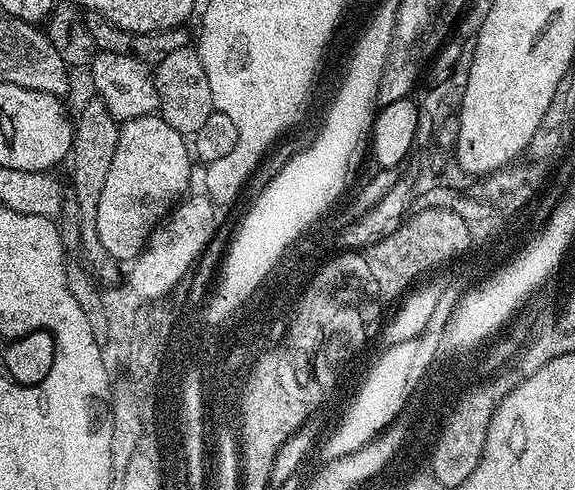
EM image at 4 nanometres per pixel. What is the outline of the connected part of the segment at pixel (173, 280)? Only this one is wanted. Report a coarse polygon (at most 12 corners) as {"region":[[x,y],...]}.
{"region":[[188,196],[130,262],[140,302],[171,297],[215,234],[216,202]]}

